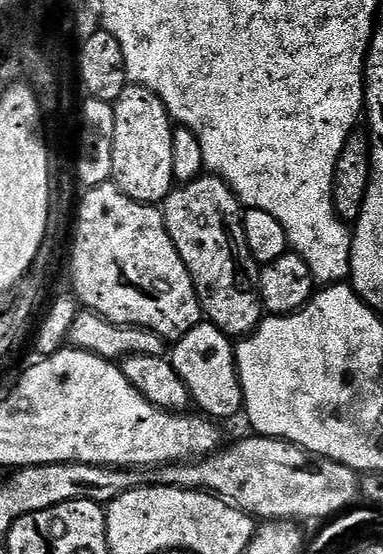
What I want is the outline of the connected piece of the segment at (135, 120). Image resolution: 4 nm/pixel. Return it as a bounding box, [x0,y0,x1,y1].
[110,83,177,205]

